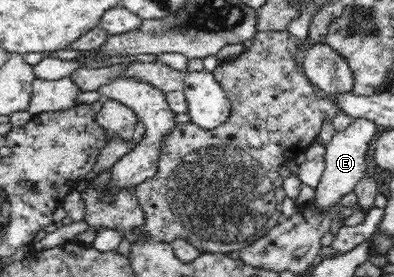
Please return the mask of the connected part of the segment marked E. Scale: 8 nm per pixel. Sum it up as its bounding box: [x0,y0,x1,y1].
[312,118,378,212]

